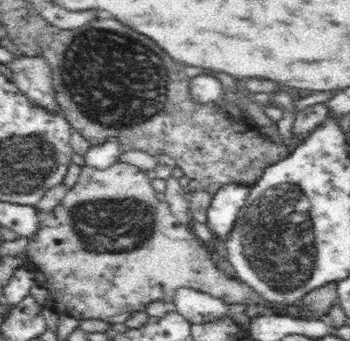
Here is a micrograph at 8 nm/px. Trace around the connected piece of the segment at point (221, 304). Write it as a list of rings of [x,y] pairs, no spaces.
[[[189,288],[178,289],[173,304],[192,324],[217,323],[230,318],[229,305],[223,300]]]

